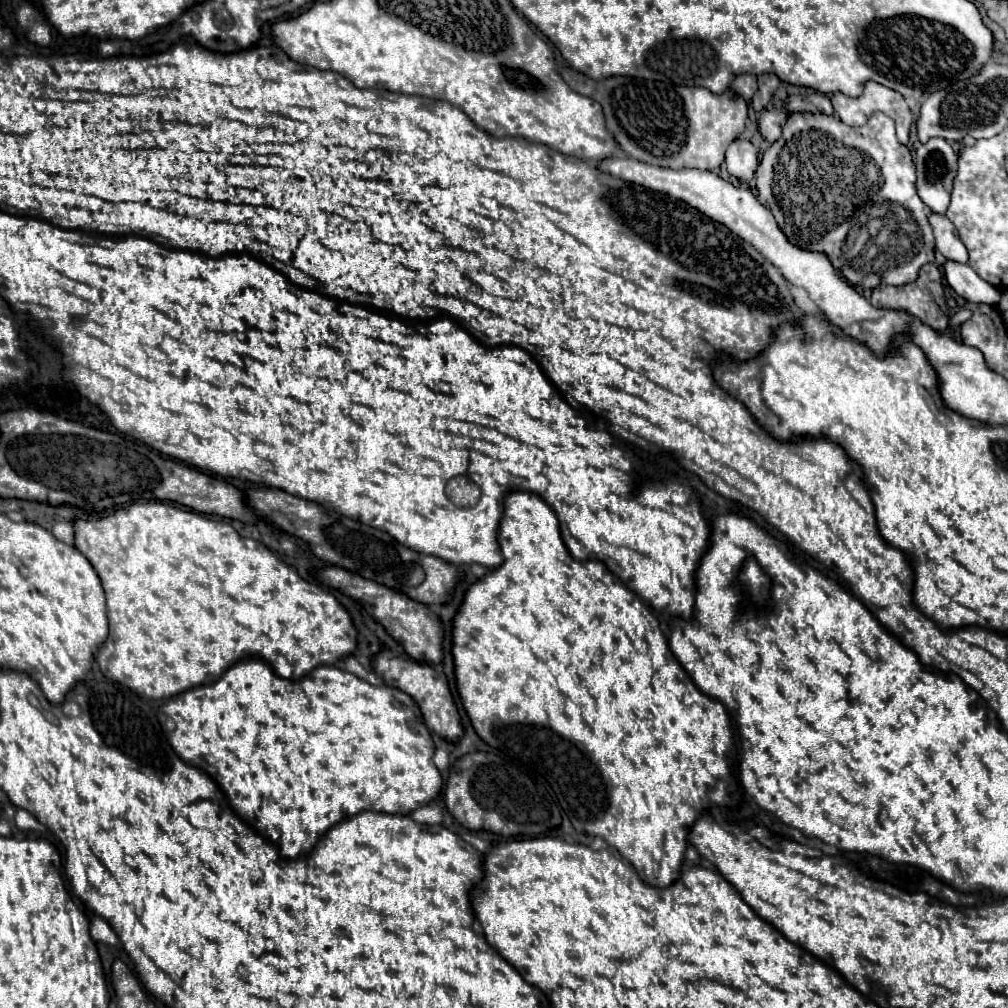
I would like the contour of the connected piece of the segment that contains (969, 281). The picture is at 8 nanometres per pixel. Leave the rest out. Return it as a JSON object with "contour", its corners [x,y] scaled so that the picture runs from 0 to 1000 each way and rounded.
{"contour":[[[938,259],[937,263],[937,275],[940,283],[958,299],[964,301],[980,301],[980,303],[990,303],[992,299],[992,289],[984,285],[982,281],[976,281],[968,269],[964,269],[962,263],[948,261],[948,259]]]}

